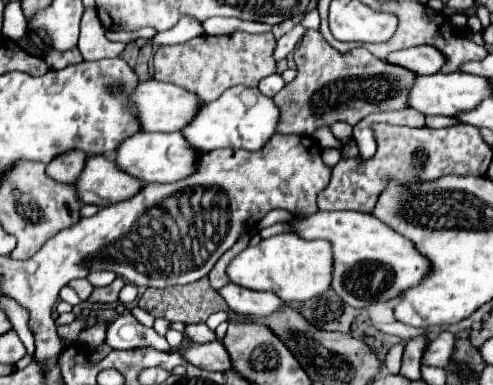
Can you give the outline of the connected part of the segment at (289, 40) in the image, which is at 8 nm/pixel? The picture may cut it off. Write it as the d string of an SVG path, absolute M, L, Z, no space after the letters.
M298 25L298 27L294 27L290 33L286 33L284 37L280 37L278 43L276 43L276 49L274 49L274 59L280 61L280 59L288 57L288 55L294 51L294 47L298 45L300 37L304 35L304 31L306 31L306 29L304 29L302 25Z

